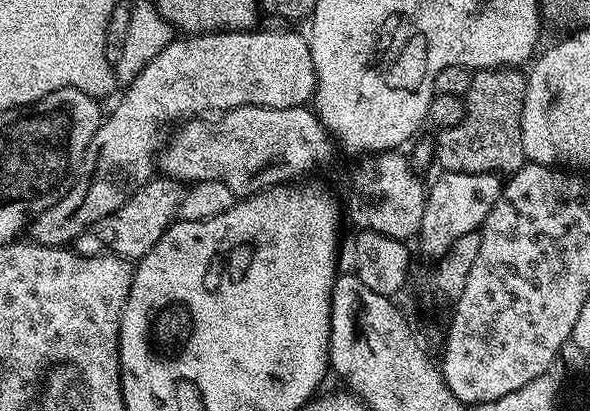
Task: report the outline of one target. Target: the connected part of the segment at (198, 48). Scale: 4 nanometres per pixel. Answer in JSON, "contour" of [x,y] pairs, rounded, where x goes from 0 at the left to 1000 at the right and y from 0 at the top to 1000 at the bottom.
{"contour":[[[369,73],[339,83],[314,83],[295,92],[273,129],[263,131],[232,187],[210,217],[212,236],[192,275],[171,294],[158,343],[151,350],[158,401],[146,406],[125,438],[120,462],[103,477],[80,511],[51,543],[46,574],[54,591],[107,603],[122,596],[168,530],[181,530],[202,511],[263,418],[263,392],[283,338],[278,311],[285,302],[346,285],[359,263],[369,275],[390,273],[405,258],[453,258],[454,263],[502,263],[517,258],[537,219],[534,161],[527,151],[522,95],[503,78],[442,78],[444,73]]]}

